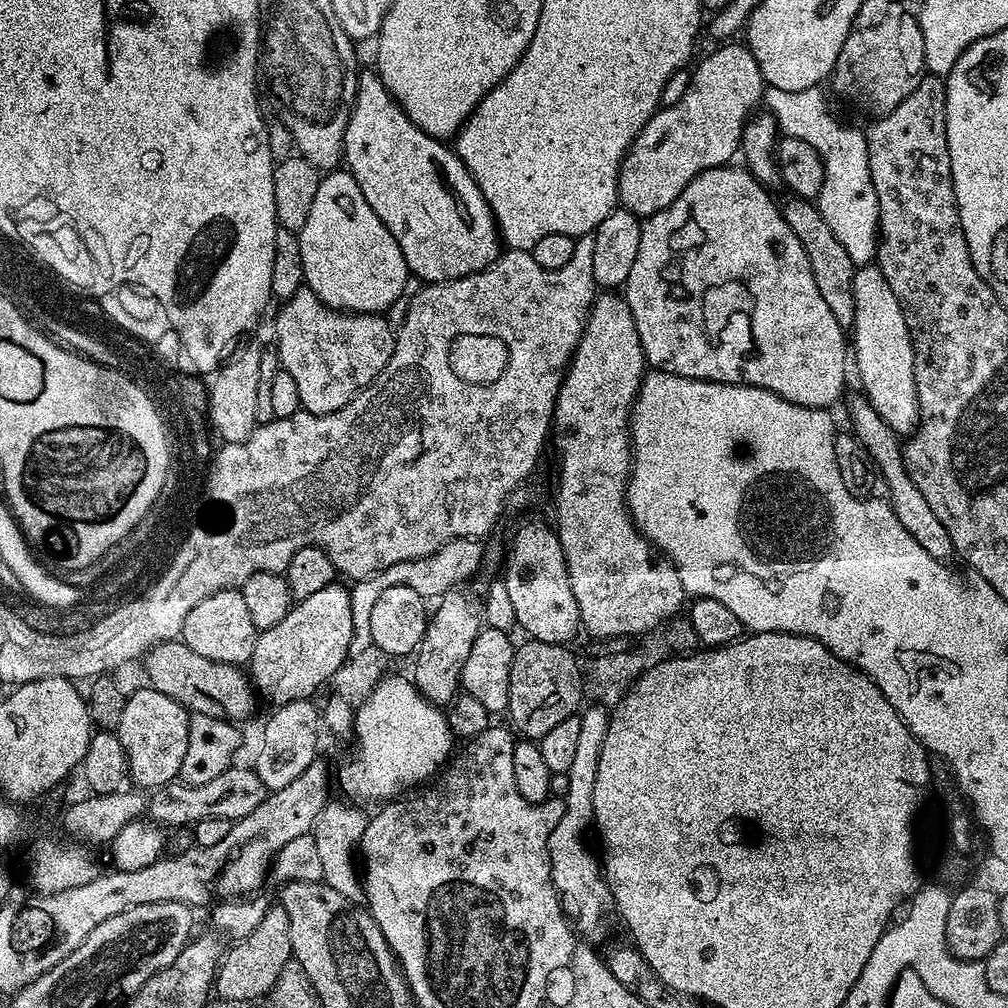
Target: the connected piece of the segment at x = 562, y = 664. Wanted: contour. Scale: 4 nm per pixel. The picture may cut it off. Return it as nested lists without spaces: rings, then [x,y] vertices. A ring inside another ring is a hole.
[[[531,638],[525,639],[525,641],[524,645],[521,643],[517,647],[510,666],[510,702],[506,716],[507,719],[512,719],[511,727],[521,737],[539,742],[547,732],[554,730],[554,726],[558,726],[558,722],[566,722],[566,718],[577,715],[581,711],[580,699],[583,696],[585,698],[586,689],[581,661],[576,661],[575,654],[570,650],[571,647],[550,642],[538,642]]]

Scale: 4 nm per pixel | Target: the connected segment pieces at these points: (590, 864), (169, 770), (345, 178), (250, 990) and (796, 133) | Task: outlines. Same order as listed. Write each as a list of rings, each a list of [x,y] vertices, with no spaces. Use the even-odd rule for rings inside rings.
[[[603,706],[585,707],[580,716],[582,731],[578,737],[578,751],[567,772],[570,778],[570,794],[563,796],[564,813],[558,818],[558,826],[550,830],[550,874],[560,899],[562,910],[568,915],[577,932],[589,942],[604,940],[608,936],[608,915],[613,915],[612,892],[605,884],[602,864],[592,857],[584,839],[594,821],[594,782],[598,779],[598,756],[602,754],[602,742],[606,742],[609,709]]]
[[[143,686],[129,695],[124,702],[122,722],[118,722],[115,734],[122,742],[122,750],[128,759],[128,775],[137,789],[157,790],[175,781],[180,775],[182,760],[186,755],[187,732],[190,713],[174,698]]]
[[[332,170],[321,179],[306,226],[298,235],[305,285],[327,308],[349,314],[384,314],[402,296],[410,277],[402,246],[382,226],[382,218],[374,214],[351,172]]]
[[[279,906],[268,908],[260,921],[253,923],[248,933],[225,951],[216,970],[214,992],[224,1000],[244,1004],[247,1000],[267,997],[278,982],[282,970],[292,958],[290,946],[290,914]]]
[[[819,87],[797,92],[768,88],[764,93],[763,103],[776,120],[777,129],[784,136],[810,142],[810,146],[820,151],[822,159],[828,156],[828,160],[864,160],[864,149],[868,147],[867,135],[856,128],[847,128],[842,121],[835,120],[828,109],[827,98],[820,91]]]

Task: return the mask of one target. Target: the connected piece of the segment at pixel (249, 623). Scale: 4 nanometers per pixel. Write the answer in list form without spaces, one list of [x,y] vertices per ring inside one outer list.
[[[234,588],[218,590],[210,594],[210,598],[202,598],[202,602],[198,602],[198,606],[194,606],[194,610],[184,616],[184,644],[190,646],[190,650],[202,654],[202,658],[210,658],[214,662],[247,665],[254,654],[257,635],[254,621],[246,611],[246,602]]]

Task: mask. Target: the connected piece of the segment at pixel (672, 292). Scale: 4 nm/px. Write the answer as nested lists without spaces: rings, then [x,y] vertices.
[[[732,167],[711,168],[699,172],[688,183],[686,190],[682,190],[682,194],[678,194],[678,198],[674,198],[674,202],[666,206],[666,210],[647,217],[640,225],[642,238],[638,242],[638,255],[634,257],[630,278],[622,286],[622,295],[630,306],[634,326],[638,326],[638,338],[642,342],[644,359],[658,372],[719,384],[749,384],[755,388],[770,390],[798,406],[831,409],[832,403],[840,395],[845,395],[844,379],[848,372],[850,376],[850,344],[846,339],[846,332],[834,318],[833,311],[826,306],[822,294],[818,294],[818,285],[814,283],[814,274],[810,270],[810,258],[806,258],[802,242],[794,238],[794,230],[790,230],[781,205],[772,201],[773,193],[759,184],[747,167]]]

